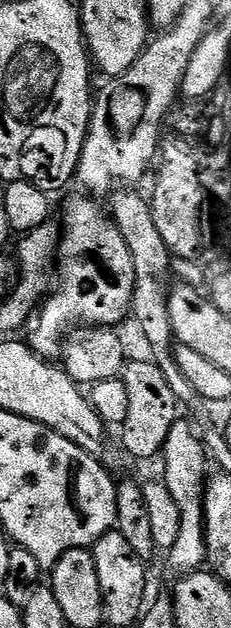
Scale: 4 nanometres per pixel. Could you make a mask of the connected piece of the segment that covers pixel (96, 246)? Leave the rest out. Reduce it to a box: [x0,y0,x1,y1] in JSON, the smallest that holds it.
[31,195,135,362]

